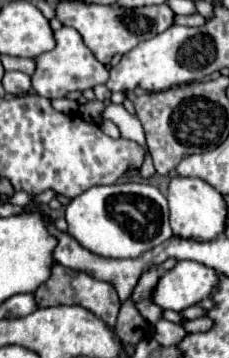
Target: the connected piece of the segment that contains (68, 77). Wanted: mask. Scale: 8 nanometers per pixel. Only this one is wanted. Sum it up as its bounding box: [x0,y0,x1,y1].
[31,26,109,98]

